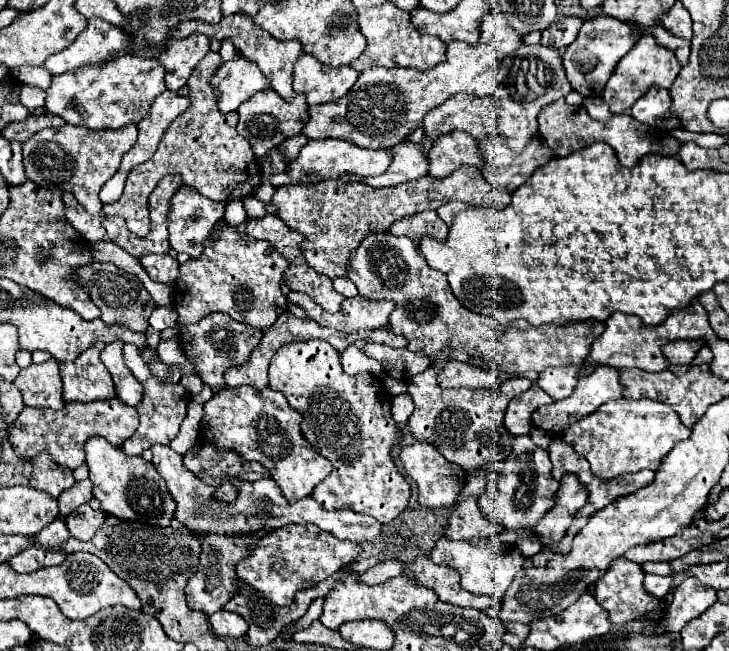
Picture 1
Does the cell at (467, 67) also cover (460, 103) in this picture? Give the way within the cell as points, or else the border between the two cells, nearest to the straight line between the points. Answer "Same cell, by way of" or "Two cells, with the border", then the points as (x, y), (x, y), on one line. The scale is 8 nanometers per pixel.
Two cells, with the border (434, 110), (439, 104), (443, 104), (443, 102), (446, 102), (455, 94), (463, 93), (476, 97), (489, 96), (490, 94)

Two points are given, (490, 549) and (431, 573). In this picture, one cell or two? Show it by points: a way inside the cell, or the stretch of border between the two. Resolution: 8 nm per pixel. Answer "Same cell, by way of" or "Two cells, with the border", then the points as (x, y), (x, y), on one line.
Two cells, with the border (429, 555), (433, 562), (441, 566), (456, 568), (460, 574), (461, 586), (465, 590), (468, 590), (471, 594), (490, 596), (494, 600), (494, 605)

